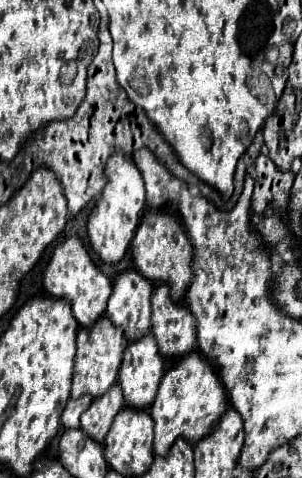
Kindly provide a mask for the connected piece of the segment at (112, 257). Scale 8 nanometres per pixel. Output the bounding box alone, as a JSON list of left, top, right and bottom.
[87,155,145,265]

